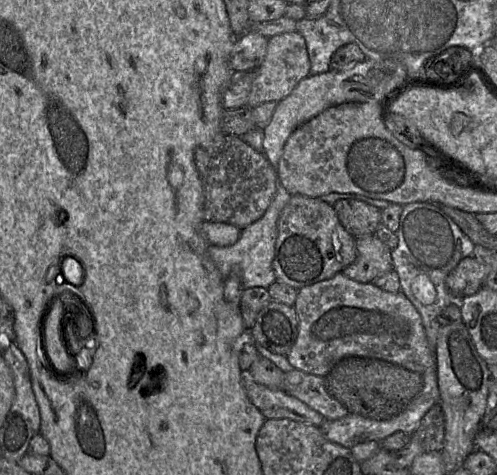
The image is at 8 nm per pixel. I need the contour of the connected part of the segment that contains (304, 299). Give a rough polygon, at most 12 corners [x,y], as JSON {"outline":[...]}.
{"outline":[[341,272],[299,289],[287,359],[325,377],[347,357],[435,364],[401,290]]}

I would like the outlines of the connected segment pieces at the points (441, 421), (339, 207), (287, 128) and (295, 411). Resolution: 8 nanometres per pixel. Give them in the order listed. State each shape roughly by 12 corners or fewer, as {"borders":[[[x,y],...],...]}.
{"borders":[[[440,401],[425,414],[412,435],[425,452],[441,451],[445,415]],[[358,199],[333,208],[355,238],[374,234],[381,209]],[[367,58],[306,76],[277,103],[263,132],[276,170],[287,139],[332,106],[381,103],[406,76]],[[244,373],[251,402],[266,419],[316,427],[326,421],[296,397]]]}

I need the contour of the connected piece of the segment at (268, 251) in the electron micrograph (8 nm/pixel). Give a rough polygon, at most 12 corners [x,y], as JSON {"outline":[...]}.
{"outline":[[278,175],[263,216],[241,230],[235,244],[208,247],[226,279],[244,289],[268,289],[278,218],[291,197]]}

